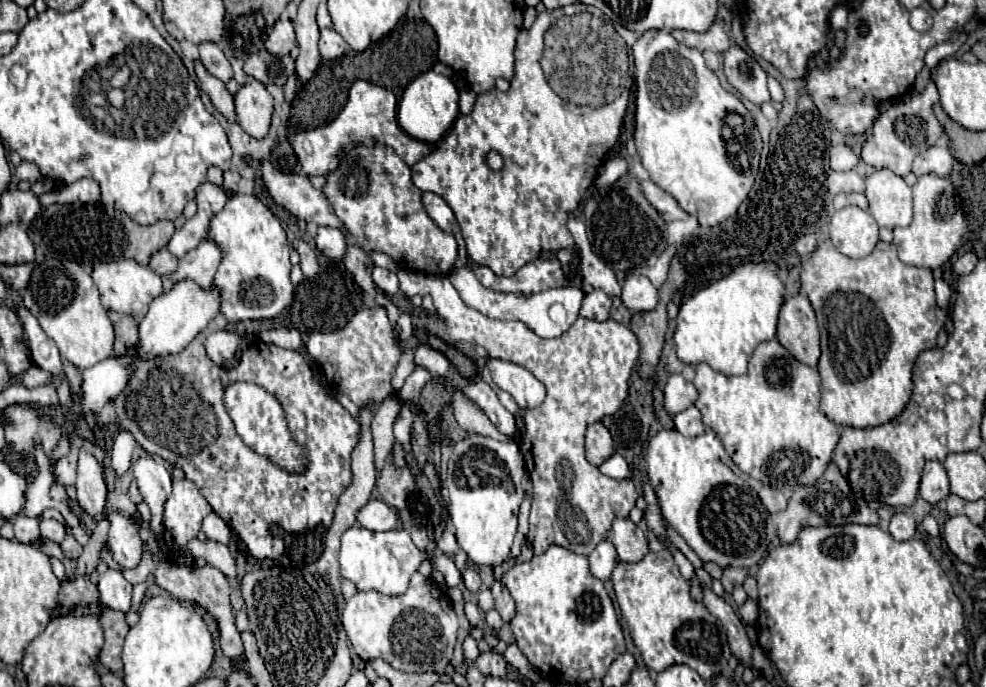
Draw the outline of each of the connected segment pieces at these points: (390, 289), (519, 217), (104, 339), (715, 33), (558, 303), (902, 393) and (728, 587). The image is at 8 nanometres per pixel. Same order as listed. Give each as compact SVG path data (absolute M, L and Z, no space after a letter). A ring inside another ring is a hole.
M374 266L374 268L372 268L372 280L374 280L374 284L376 284L380 290L384 290L384 292L390 294L390 296L398 292L398 278L396 278L394 272L390 272L390 270L386 270L386 268Z
M546 10L536 16L532 28L518 34L516 70L514 78L510 80L510 90L498 92L494 88L480 94L476 98L474 110L468 116L458 116L452 130L442 138L442 142L426 158L412 166L412 182L422 192L434 192L442 196L454 210L460 224L460 234L466 240L468 256L478 266L490 268L496 276L512 276L524 264L534 262L544 252L574 248L574 238L566 228L568 220L580 206L578 202L582 200L598 168L606 160L606 152L616 144L628 104L628 90L604 108L576 106L552 92L538 64L542 56L542 36L546 28L550 28L550 24L552 12ZM490 150L496 150L504 160L504 168L496 172L496 178L492 176L492 168L486 164Z
M44 258L36 264L36 270L30 276L28 286L20 292L24 306L28 312L38 320L40 328L56 342L60 356L68 362L72 362L78 368L90 368L106 358L112 356L112 344L114 344L114 328L108 318L108 310L102 306L100 292L92 280L92 276L72 260L56 260L56 258Z
M714 22L706 32L686 32L682 38L682 44L696 48L700 52L704 52L704 50L726 52L730 48L728 32L722 22Z
M466 266L450 272L450 282L452 286L458 290L460 298L464 300L466 306L490 316L490 318L500 318L500 320L520 320L524 322L530 330L534 330L540 338L558 338L560 334L564 334L574 320L578 318L582 300L584 300L584 292L578 286L562 286L562 288L552 288L552 290L544 290L538 294L502 294L502 292L490 292L486 290L478 278L474 276L474 272Z
M824 240L808 260L802 262L800 274L822 332L822 356L818 372L822 376L820 410L838 426L870 428L886 424L902 412L912 392L912 366L922 350L936 346L936 334L944 326L944 310L936 306L934 278L928 268L902 264L894 244L878 242L866 258L854 260L840 254L830 240Z
M726 568L722 578L720 578L720 582L722 582L726 592L732 592L732 588L740 586L744 582L744 578L746 578L746 570L744 568Z

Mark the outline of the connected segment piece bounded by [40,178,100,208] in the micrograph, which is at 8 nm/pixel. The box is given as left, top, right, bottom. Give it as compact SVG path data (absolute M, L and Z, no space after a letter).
M82 178L72 184L64 184L62 188L52 190L48 194L42 194L40 200L44 208L48 208L50 204L66 204L66 202L98 202L100 188L96 180Z

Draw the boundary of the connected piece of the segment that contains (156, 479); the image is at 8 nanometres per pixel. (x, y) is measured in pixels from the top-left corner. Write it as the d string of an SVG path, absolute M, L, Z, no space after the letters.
M142 456L134 464L134 478L138 482L138 490L144 498L144 502L152 510L152 520L150 520L150 536L158 538L164 532L162 526L162 504L170 496L172 482L170 482L170 472L156 462L152 456Z

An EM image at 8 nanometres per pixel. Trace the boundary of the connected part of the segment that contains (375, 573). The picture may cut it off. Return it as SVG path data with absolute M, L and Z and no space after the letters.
M402 510L404 530L400 532L370 532L362 526L352 526L342 534L340 548L340 576L354 582L358 590L376 590L386 596L400 596L406 592L410 576L426 560L426 552L420 550L410 538L410 514Z

